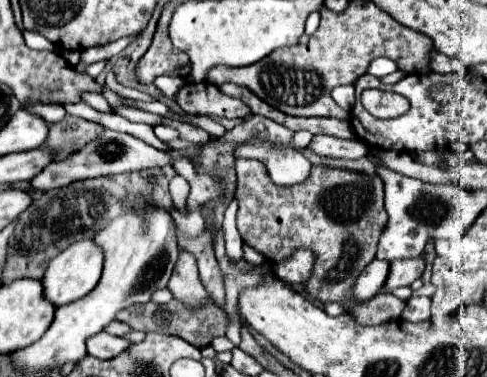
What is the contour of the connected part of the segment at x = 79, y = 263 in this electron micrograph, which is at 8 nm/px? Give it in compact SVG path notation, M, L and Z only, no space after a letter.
M82 239L76 241L74 245L70 245L68 249L64 249L58 257L54 257L46 269L46 275L42 279L44 283L44 295L56 305L64 305L76 299L82 299L84 295L88 295L96 283L100 281L102 275L102 263L104 263L104 253L102 249L94 243L94 239Z

